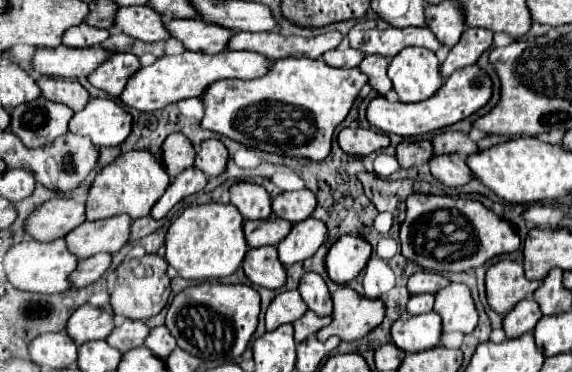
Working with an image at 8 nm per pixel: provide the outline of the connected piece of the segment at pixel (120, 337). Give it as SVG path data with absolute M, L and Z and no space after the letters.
M125 320L121 326L113 328L113 332L107 336L107 344L121 352L127 352L131 348L143 346L147 334L149 328L145 326L143 320Z

